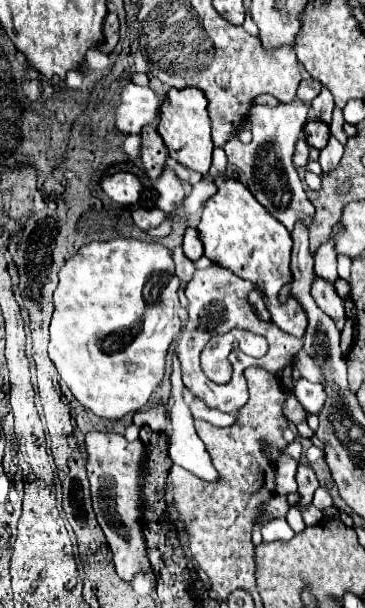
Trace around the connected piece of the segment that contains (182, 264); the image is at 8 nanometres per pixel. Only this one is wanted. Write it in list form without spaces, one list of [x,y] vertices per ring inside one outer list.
[[[175,246],[175,248],[173,248],[172,258],[175,263],[175,272],[177,272],[177,276],[179,276],[183,282],[189,282],[189,280],[193,278],[195,264],[183,254],[181,246]]]

